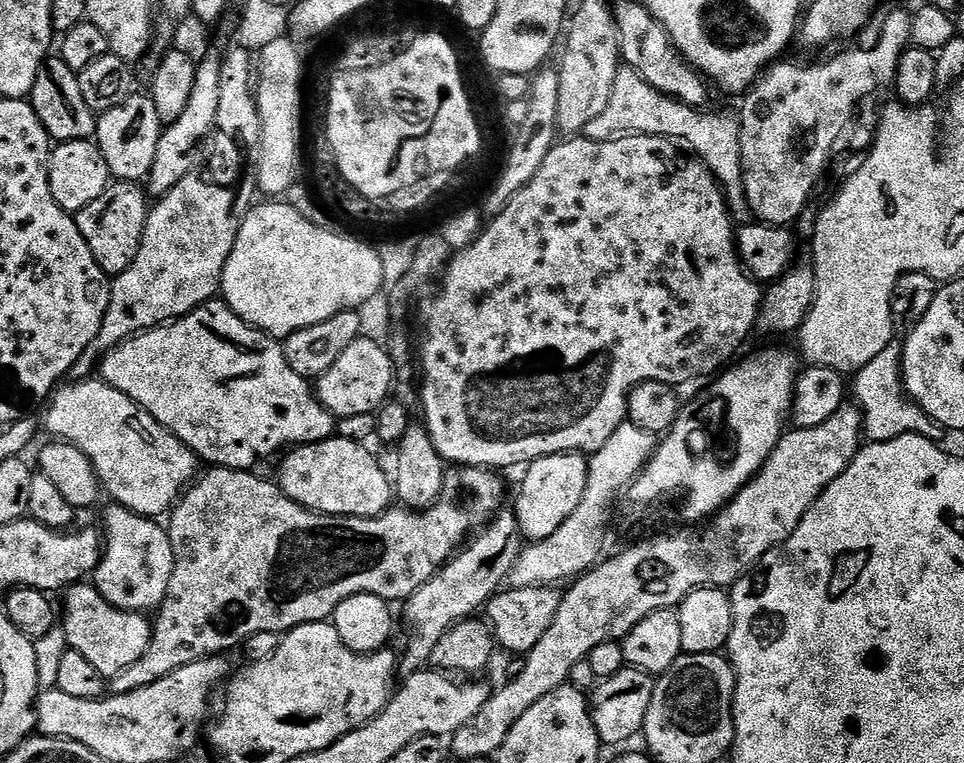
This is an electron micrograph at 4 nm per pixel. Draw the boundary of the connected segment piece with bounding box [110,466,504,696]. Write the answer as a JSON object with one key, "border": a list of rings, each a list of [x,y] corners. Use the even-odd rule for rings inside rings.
{"border":[[[215,466],[204,471],[201,471],[198,478],[188,485],[167,517],[168,537],[170,546],[174,550],[174,574],[170,574],[170,587],[167,588],[166,598],[158,609],[160,617],[155,617],[152,625],[152,637],[146,654],[142,658],[138,658],[138,662],[134,662],[134,666],[126,666],[126,670],[111,677],[110,688],[115,695],[121,696],[130,694],[134,690],[142,690],[142,686],[150,686],[154,682],[174,674],[174,670],[178,670],[190,662],[205,660],[208,656],[228,654],[231,648],[236,648],[239,644],[241,647],[242,642],[247,641],[248,637],[254,634],[263,632],[287,634],[293,628],[303,624],[313,624],[319,620],[327,621],[338,605],[346,602],[346,598],[354,598],[354,594],[374,594],[389,602],[397,602],[396,600],[407,602],[423,584],[430,582],[430,578],[434,578],[437,568],[444,567],[464,547],[469,537],[487,528],[496,519],[502,508],[500,503],[504,500],[504,484],[496,477],[499,475],[493,469],[452,466],[444,473],[444,481],[438,498],[431,506],[423,510],[392,506],[381,516],[324,516],[321,512],[309,512],[307,508],[302,507],[286,495],[280,489],[279,483],[272,481],[271,484],[270,481],[255,476],[257,474],[255,471]]]}

